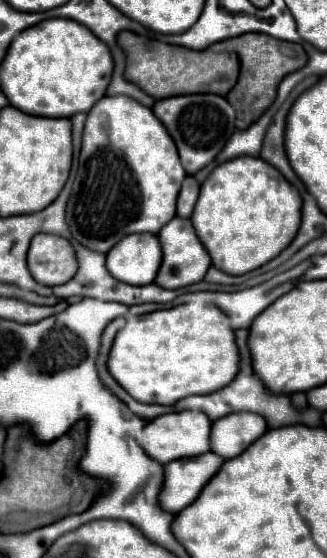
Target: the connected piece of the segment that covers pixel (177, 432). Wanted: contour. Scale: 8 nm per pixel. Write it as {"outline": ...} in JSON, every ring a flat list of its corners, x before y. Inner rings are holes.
{"outline":[[183,410,183,412,171,412,163,414,159,418,153,418,141,432,139,432,139,444,151,454,157,462,173,462,179,458,191,458,201,456,211,450,211,420,197,412,197,410]]}

